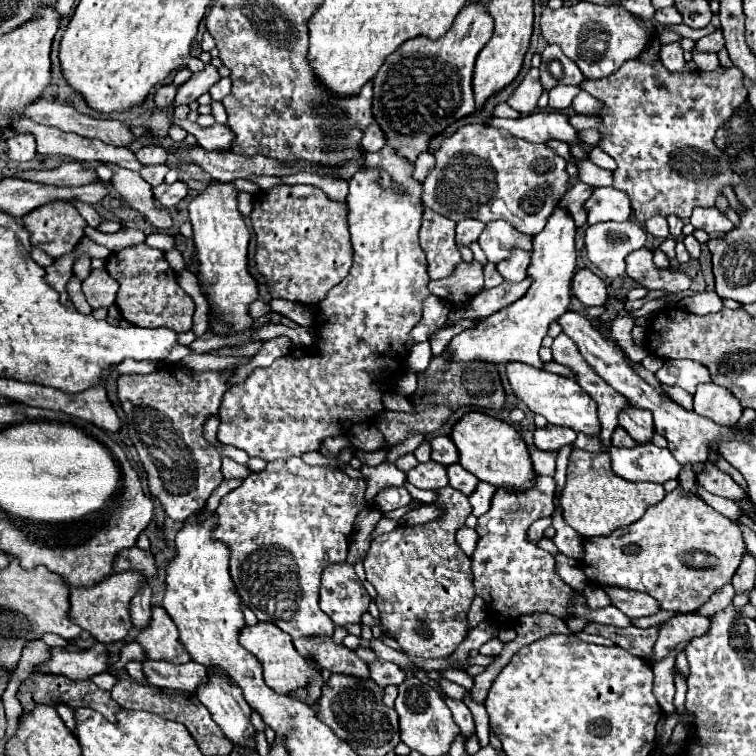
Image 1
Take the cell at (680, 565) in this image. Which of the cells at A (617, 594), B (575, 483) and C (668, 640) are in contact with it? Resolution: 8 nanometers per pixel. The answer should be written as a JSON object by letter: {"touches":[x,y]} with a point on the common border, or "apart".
{"A":{"touches":[637,591]},"B":{"touches":[630,523]},"C":{"touches":[686,613]}}

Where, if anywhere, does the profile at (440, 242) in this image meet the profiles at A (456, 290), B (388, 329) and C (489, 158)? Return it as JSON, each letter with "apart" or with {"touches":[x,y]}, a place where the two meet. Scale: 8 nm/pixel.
{"A":{"touches":[449,274]},"B":{"touches":[421,246]},"C":{"touches":[441,214]}}

